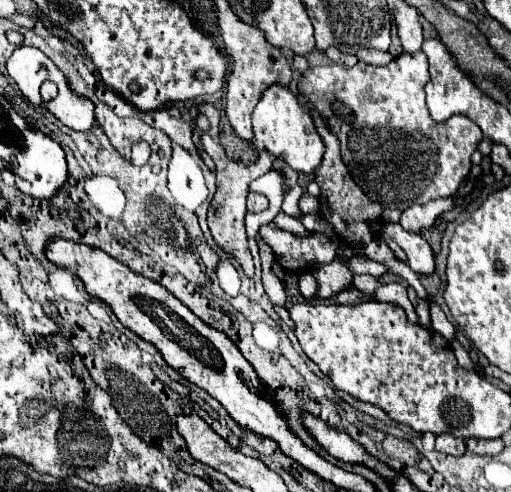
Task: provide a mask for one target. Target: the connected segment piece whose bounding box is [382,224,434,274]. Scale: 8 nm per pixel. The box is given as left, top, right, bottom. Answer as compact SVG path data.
M384 224L382 238L394 238L396 244L404 250L408 266L416 274L432 274L434 272L434 252L430 244L420 236L406 232L400 224Z

